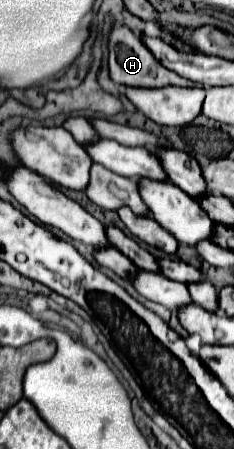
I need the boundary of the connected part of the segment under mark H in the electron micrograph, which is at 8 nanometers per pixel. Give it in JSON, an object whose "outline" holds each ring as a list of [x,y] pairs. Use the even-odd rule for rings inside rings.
{"outline":[[[127,26],[113,28],[109,36],[109,72],[115,84],[129,86],[129,88],[165,88],[165,86],[179,86],[179,88],[205,88],[199,82],[191,82],[187,78],[181,78],[173,70],[161,66],[155,56],[149,52],[149,48],[141,42],[137,34],[133,34]]]}

